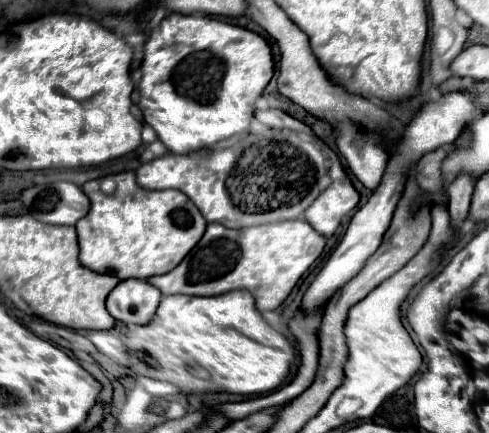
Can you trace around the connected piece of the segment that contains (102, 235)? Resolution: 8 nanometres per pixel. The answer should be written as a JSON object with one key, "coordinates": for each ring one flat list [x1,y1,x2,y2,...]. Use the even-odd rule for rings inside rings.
{"coordinates":[[121,172,111,174,107,180,115,182,115,190,111,194,105,194,101,190,103,178,89,180,81,188,91,200,91,210,85,218,77,222,77,234,79,234,79,260,89,270,101,272,101,274,115,274,119,280,129,278,151,278,157,274,165,274,167,270,173,270,199,242,203,236,207,222,197,210,197,206,179,190,145,190,135,182,135,172]]}

